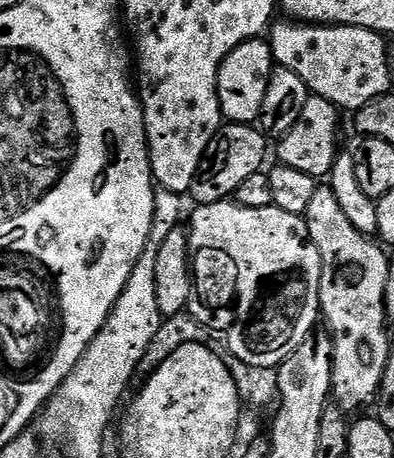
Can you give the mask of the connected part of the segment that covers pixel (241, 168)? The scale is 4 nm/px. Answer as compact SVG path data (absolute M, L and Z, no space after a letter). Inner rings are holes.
M227 122L220 126L209 148L205 148L205 156L197 168L197 176L193 176L193 184L189 191L192 203L208 206L214 202L228 201L237 192L237 188L241 188L244 180L249 180L249 176L264 169L267 142L269 143L268 135L254 125L245 122Z

